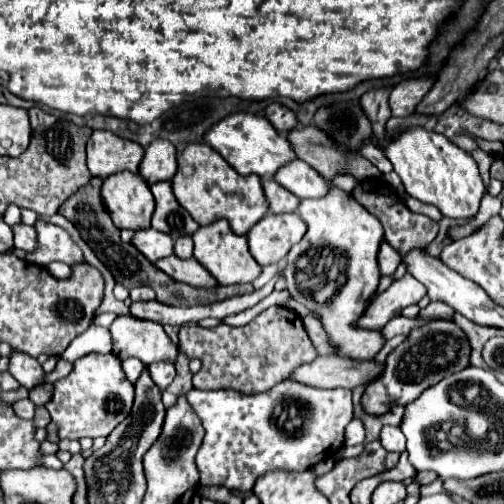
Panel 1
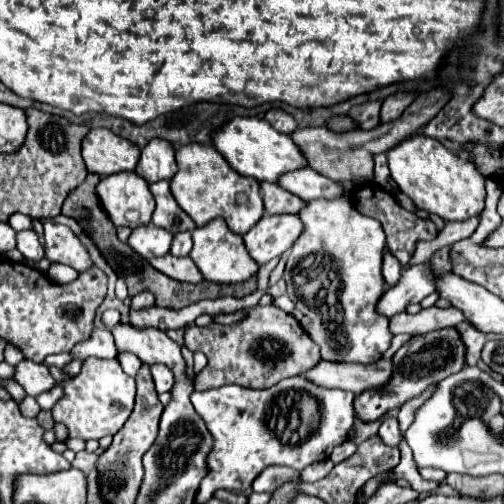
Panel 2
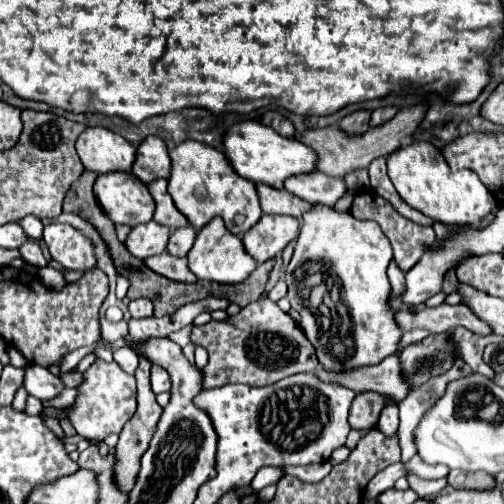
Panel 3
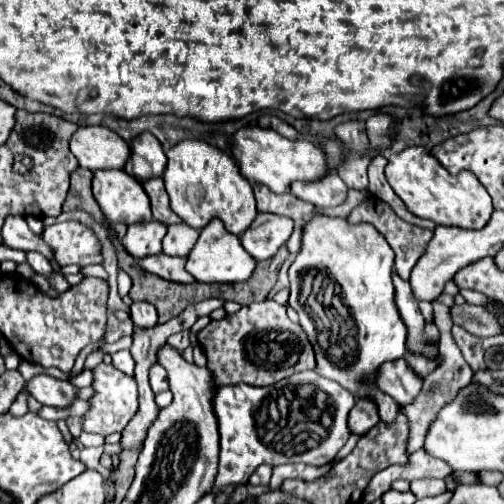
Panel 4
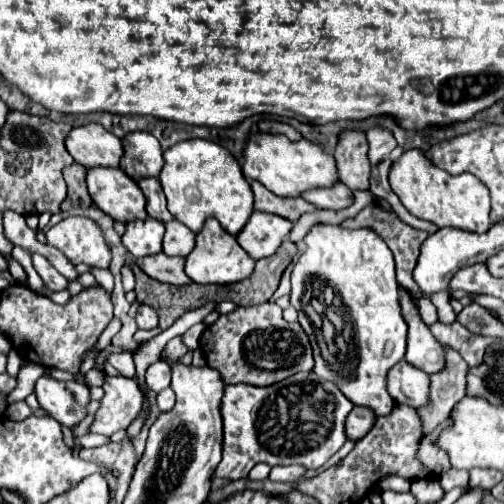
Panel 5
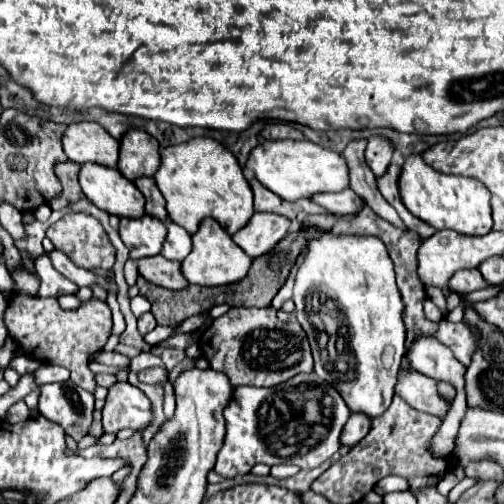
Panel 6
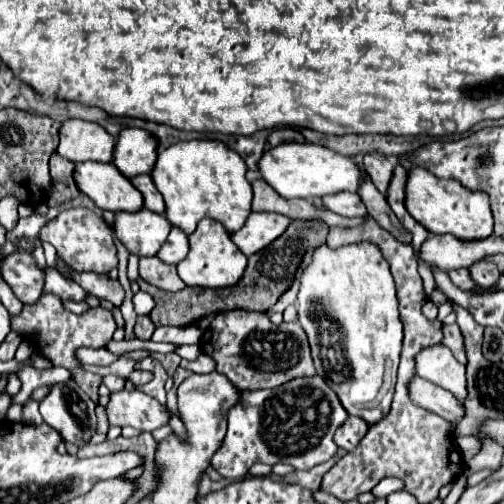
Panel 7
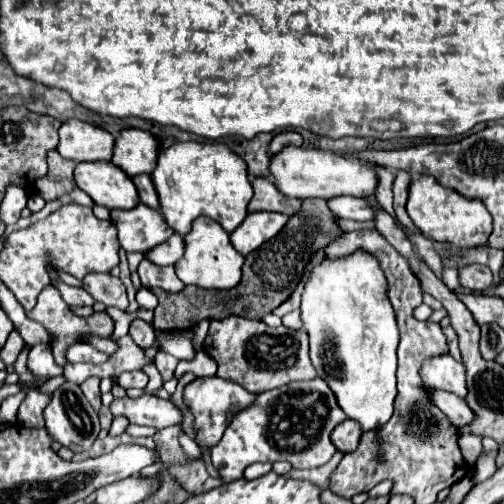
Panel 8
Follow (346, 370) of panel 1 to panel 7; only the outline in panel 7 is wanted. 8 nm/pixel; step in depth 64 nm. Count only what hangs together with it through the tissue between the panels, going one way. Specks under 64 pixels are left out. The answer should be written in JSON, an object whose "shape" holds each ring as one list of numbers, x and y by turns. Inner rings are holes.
{"shape":[[414,376,408,382,408,396,410,396,412,404,416,404,424,410,430,410,450,422,460,420,464,416,464,408,456,402,452,392,448,392,420,376]]}

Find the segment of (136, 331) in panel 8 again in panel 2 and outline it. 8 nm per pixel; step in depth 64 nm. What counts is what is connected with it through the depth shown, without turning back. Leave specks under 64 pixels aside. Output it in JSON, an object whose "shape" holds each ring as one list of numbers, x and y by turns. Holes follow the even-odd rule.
{"shape":[[140,292,140,294,132,296,130,306,132,308,148,308,148,306,154,306,154,296,150,292]]}

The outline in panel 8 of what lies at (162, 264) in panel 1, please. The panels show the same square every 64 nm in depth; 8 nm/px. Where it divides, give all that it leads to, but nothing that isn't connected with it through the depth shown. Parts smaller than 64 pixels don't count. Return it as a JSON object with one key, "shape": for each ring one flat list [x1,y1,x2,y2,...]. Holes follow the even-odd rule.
{"shape":[[144,258,138,266,138,274,142,280,142,286,146,288,161,288,167,292,176,293,184,288,184,284,178,280,174,266,158,266]]}

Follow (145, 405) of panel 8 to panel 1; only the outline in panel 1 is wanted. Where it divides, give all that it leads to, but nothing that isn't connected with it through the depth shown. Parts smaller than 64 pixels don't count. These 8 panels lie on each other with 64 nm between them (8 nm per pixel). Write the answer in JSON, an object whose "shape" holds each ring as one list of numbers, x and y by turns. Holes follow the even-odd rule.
{"shape":[[86,354,74,362,72,372,58,380,54,384,54,394,46,402,46,410,50,412,52,422,58,426,58,436,68,438,68,440,80,440,84,436,98,438,98,436,108,436,128,414,134,402,134,386,126,380,122,372,122,362,114,354]]}

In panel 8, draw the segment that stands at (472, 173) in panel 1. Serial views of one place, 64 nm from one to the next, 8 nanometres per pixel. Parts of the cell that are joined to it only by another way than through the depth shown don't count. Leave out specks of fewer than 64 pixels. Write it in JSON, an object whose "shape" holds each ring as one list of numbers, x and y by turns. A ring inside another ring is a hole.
{"shape":[[428,174,410,182,406,210,424,236,430,236,436,242,450,242,456,248,484,246,492,234,492,216,480,198,466,198,464,194,442,186]]}

